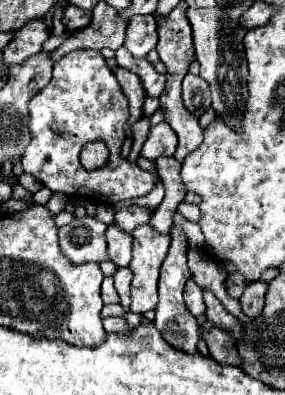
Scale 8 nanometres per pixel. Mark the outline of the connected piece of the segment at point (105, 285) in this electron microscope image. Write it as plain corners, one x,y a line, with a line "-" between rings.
106,276
104,282
102,282
102,300
104,300
104,304
118,302
118,294
116,294
116,288
114,288
114,280
110,276

